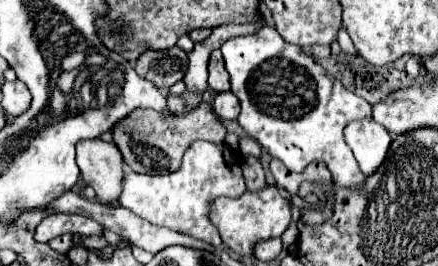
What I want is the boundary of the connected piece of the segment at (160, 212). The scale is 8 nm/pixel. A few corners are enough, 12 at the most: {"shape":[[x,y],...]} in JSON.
{"shape":[[199,140],[177,172],[127,170],[117,202],[223,250],[209,200],[245,192],[241,158]]}

